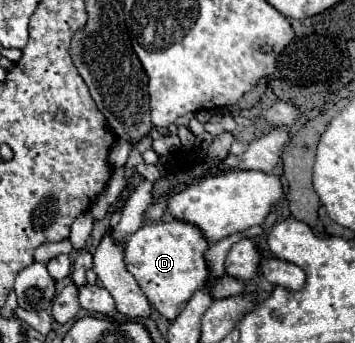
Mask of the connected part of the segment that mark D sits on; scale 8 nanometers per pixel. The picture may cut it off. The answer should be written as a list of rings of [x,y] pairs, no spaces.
[[[181,220],[145,224],[129,240],[125,246],[127,270],[131,270],[141,290],[149,298],[149,302],[165,318],[175,320],[179,312],[185,308],[191,294],[197,288],[201,288],[209,278],[209,272],[203,260],[203,252],[209,246],[209,242],[201,236],[197,226],[185,224]]]

